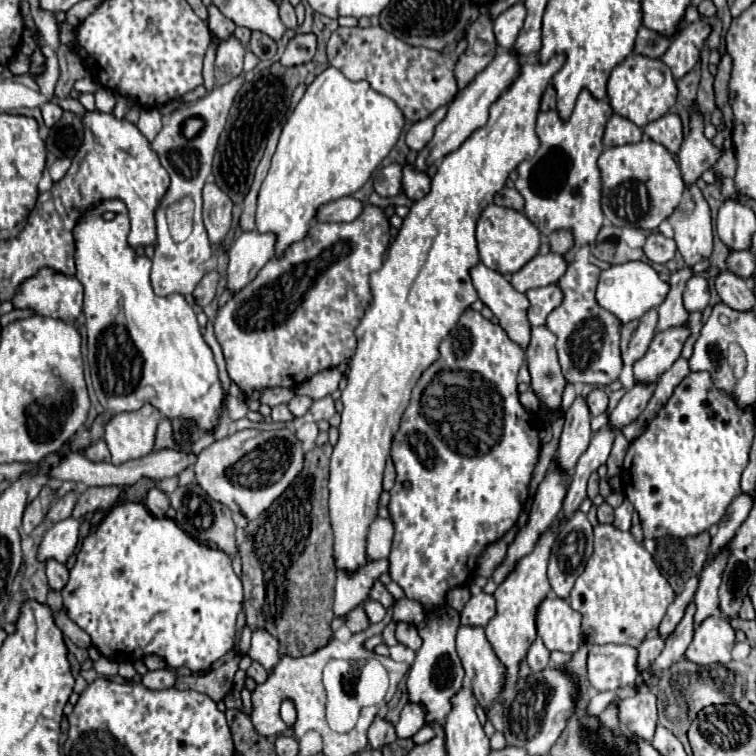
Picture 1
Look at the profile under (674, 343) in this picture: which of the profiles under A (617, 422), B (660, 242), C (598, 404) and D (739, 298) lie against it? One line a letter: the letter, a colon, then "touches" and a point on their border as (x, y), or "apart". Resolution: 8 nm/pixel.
A: touches (645, 383)
B: apart
C: apart
D: apart

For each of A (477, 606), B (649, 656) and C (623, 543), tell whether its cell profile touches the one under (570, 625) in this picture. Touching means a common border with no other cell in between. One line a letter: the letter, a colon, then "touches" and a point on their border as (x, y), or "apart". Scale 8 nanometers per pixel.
A: apart
B: apart
C: touches (580, 618)

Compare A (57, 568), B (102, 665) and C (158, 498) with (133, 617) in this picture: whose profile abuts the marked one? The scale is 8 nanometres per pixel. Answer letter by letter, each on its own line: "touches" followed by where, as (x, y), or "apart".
A: touches (66, 581)
B: touches (110, 659)
C: touches (152, 513)

